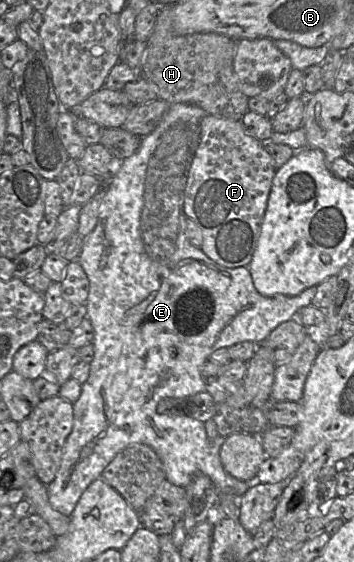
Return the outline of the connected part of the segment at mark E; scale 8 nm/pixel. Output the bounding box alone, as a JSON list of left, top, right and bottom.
[47,103,316,517]

